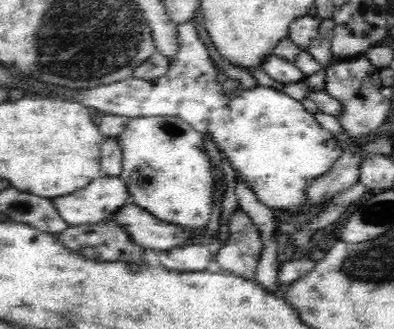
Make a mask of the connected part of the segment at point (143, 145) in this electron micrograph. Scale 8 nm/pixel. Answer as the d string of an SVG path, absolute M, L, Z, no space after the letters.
M144 116L129 119L125 130L118 136L121 145L123 167L120 179L127 185L130 202L147 210L153 216L188 228L192 232L201 232L209 224L213 210L213 173L210 157L203 147L203 135L189 122L172 116Z

